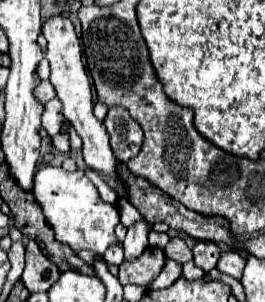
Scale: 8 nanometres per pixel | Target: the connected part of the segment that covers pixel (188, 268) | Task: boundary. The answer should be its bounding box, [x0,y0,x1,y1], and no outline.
[182,262,206,280]

